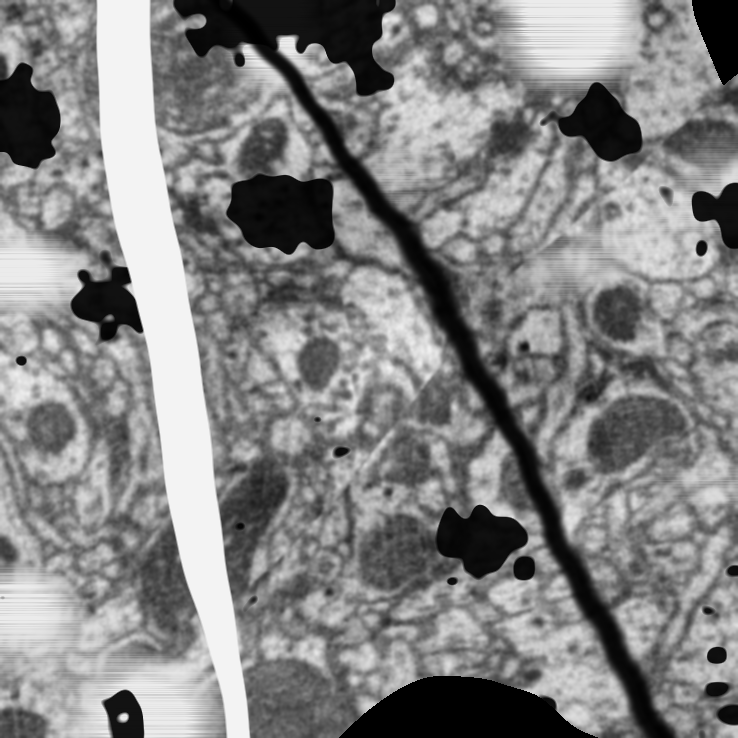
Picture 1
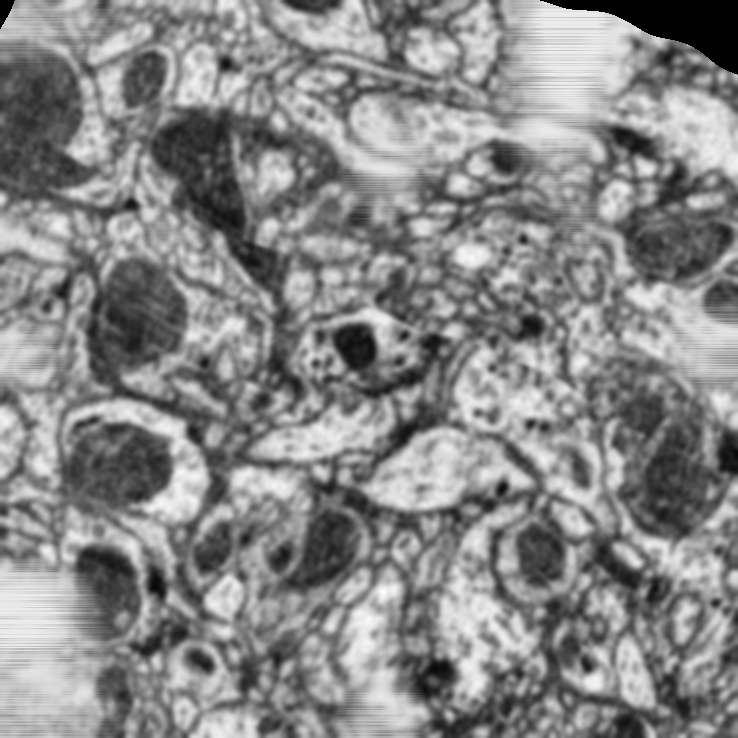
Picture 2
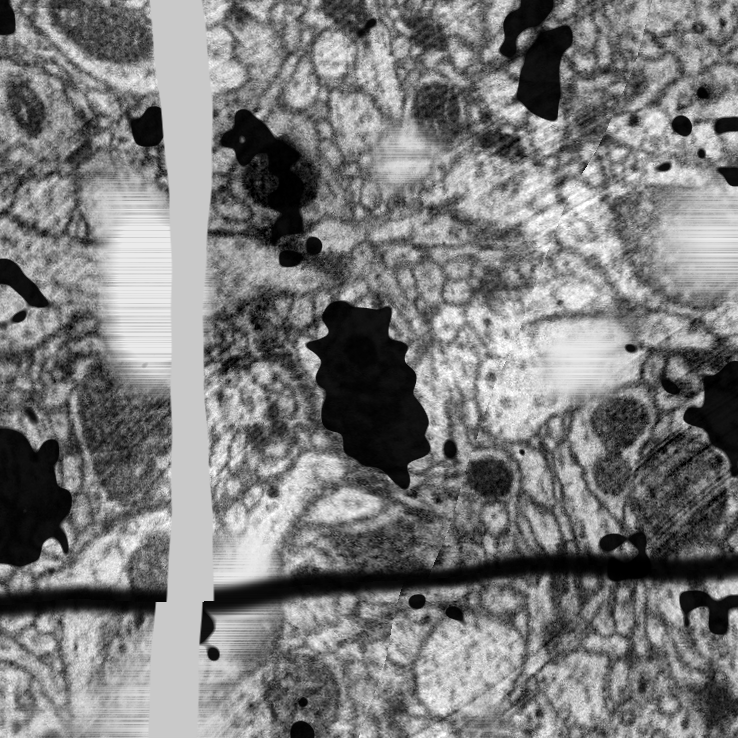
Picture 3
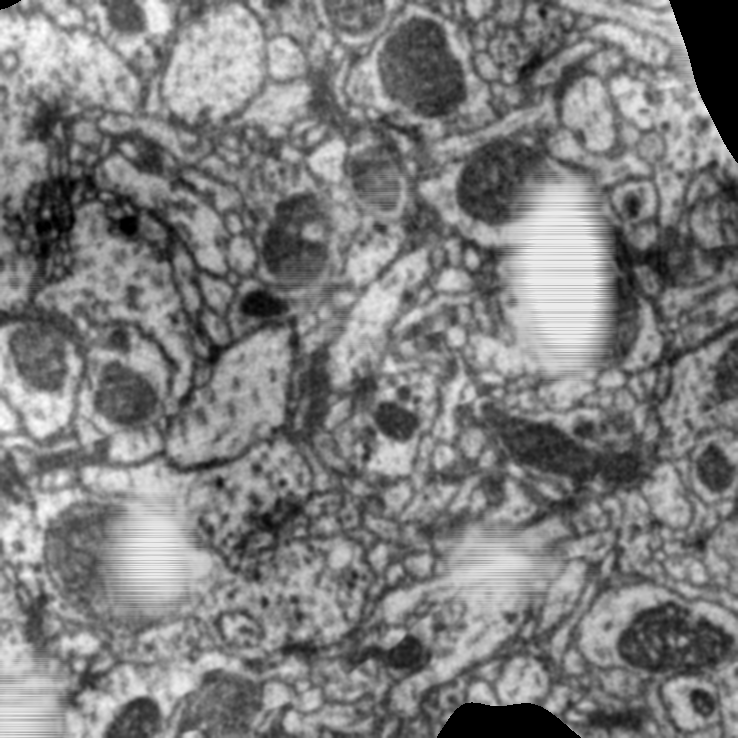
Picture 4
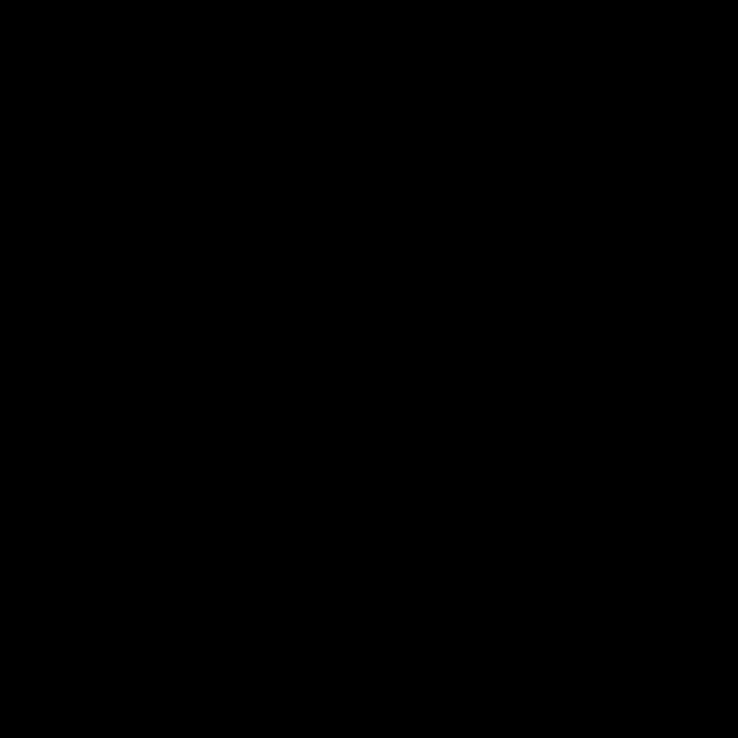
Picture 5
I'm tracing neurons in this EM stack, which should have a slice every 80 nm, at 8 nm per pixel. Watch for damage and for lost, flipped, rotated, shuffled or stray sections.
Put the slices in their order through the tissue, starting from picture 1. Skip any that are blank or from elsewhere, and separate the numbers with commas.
1, 2, 4, 3

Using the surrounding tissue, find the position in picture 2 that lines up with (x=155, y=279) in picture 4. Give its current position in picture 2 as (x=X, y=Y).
(x=447, y=608)

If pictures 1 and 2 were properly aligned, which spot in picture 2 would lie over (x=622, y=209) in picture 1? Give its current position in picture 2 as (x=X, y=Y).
(x=266, y=734)

